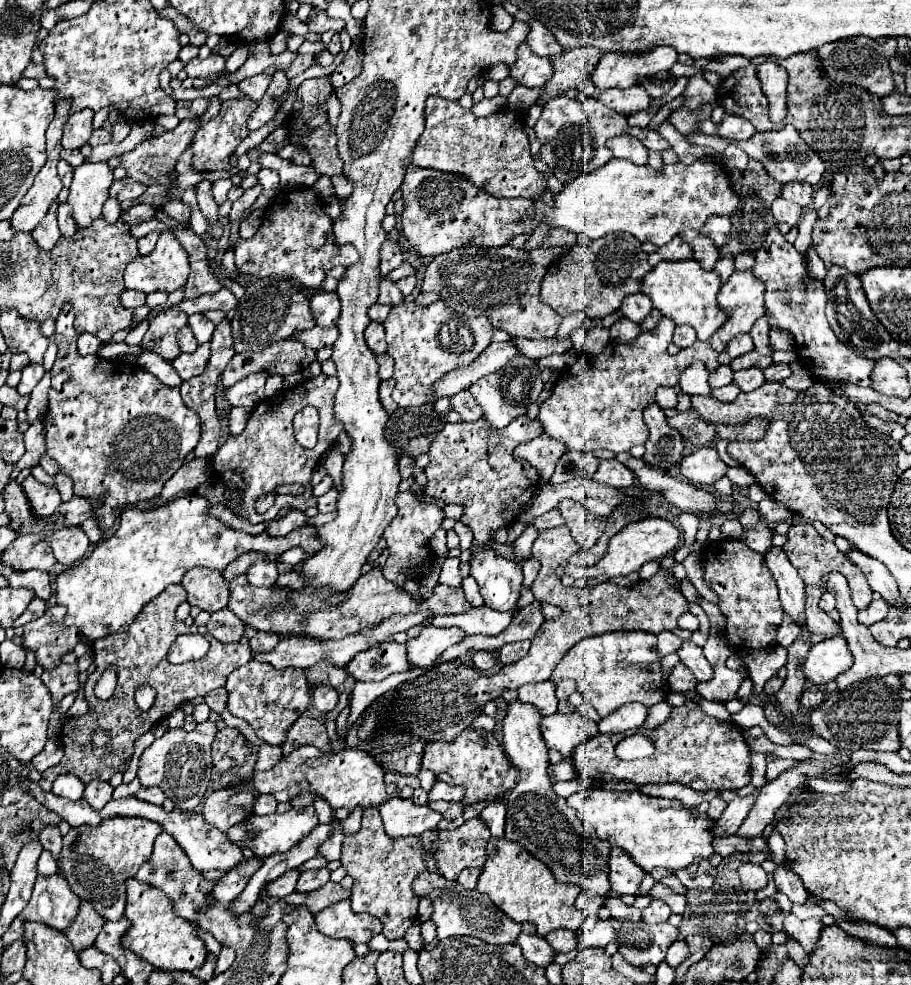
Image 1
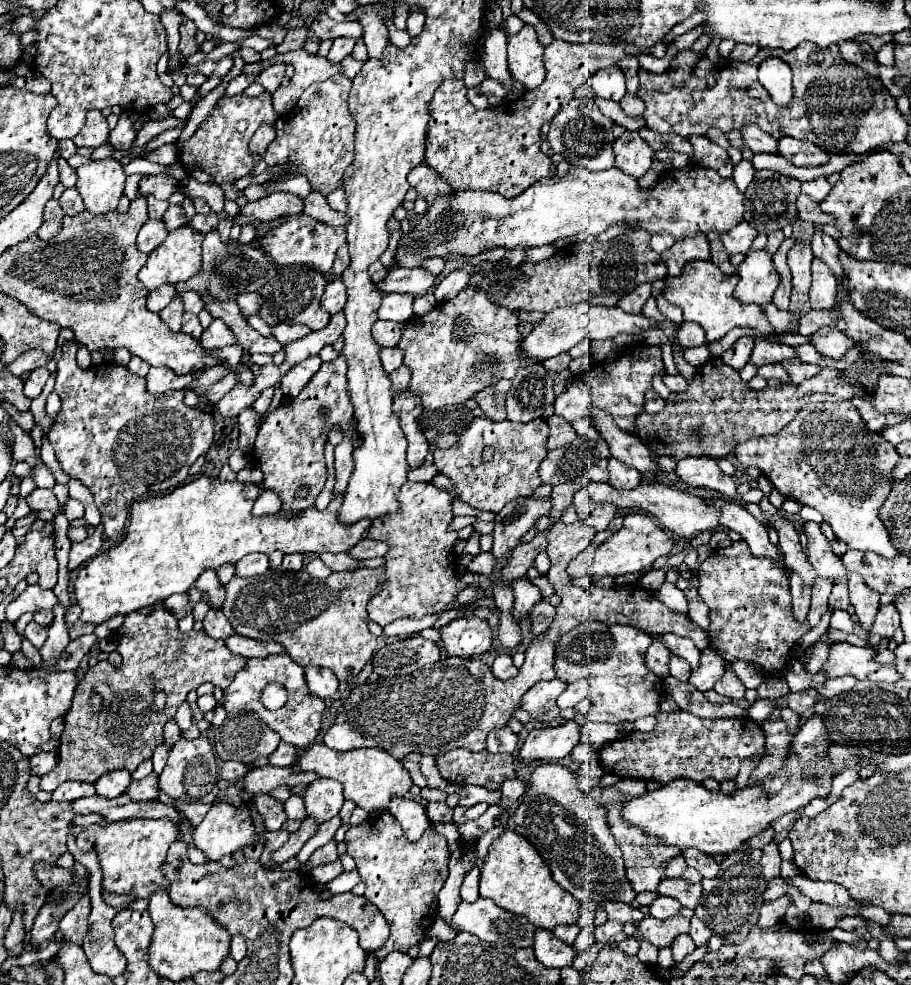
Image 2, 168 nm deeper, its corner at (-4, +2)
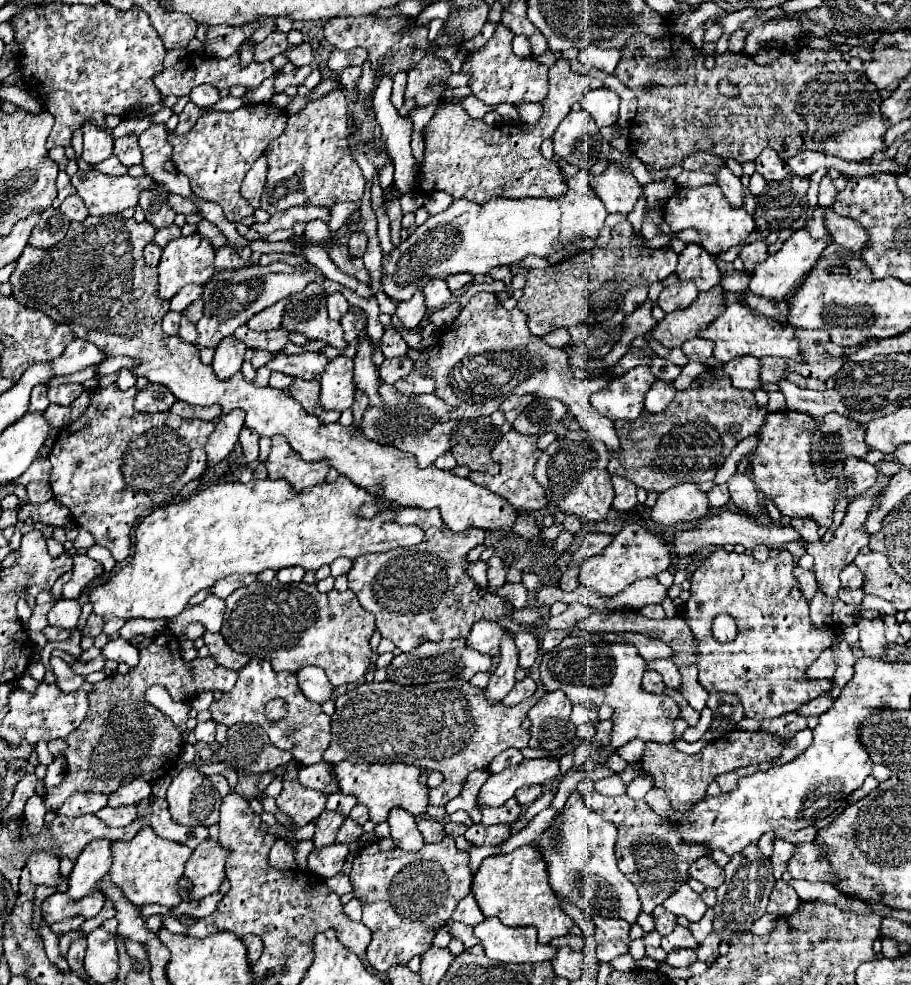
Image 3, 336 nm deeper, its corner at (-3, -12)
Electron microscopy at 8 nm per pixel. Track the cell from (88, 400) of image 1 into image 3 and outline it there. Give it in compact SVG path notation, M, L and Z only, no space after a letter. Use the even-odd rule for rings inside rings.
M114 384L108 386L108 388L96 388L90 392L90 404L88 408L84 410L84 414L80 418L76 418L72 424L68 424L66 428L60 430L54 446L52 446L52 452L50 452L50 464L52 464L52 472L50 472L50 486L52 486L52 492L54 492L54 498L60 500L68 510L70 510L70 516L78 522L78 526L82 526L84 530L88 530L96 544L100 546L106 546L114 560L116 562L122 562L128 558L130 554L130 534L132 534L132 528L136 526L136 522L150 510L158 508L158 506L164 506L164 504L172 504L172 500L178 496L178 492L192 480L200 478L206 470L206 442L208 442L208 436L214 428L214 422L204 422L204 420L184 420L176 414L172 414L170 410L168 412L158 412L158 414L142 414L142 412L136 412L134 410L134 398L136 398L136 388L130 388L130 390L118 390Z

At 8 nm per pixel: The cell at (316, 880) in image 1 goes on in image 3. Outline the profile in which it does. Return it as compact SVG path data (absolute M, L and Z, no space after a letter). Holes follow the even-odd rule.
M344 874L326 878L324 882L326 882L326 886L328 886L334 894L338 894L338 896L342 896L342 894L346 894L346 892L352 892L352 884L350 884L348 876L344 876Z

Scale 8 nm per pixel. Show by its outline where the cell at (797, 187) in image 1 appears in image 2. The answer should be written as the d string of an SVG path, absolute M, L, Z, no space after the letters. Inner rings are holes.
M819 176L819 178L813 180L813 182L803 182L803 184L801 184L801 192L803 192L803 194L809 194L813 200L821 202L821 200L825 200L825 196L831 192L831 184L827 182L827 178Z

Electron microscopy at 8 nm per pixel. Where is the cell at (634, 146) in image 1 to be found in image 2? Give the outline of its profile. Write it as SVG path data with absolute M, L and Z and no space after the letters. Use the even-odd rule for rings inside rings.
M625 132L613 142L613 154L615 168L629 174L631 178L641 178L651 166L653 150L637 132Z

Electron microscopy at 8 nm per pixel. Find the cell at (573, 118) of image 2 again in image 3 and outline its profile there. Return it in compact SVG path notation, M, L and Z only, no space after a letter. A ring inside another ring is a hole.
M586 110L570 112L556 128L554 154L580 170L590 170L592 164L608 162L610 144L602 138L600 128Z

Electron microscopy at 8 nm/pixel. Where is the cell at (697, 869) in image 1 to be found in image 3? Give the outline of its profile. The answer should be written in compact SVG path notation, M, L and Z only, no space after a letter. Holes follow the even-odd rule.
M702 856L698 858L692 866L690 866L690 876L698 882L702 882L708 888L718 888L724 882L724 870L720 866L714 864L714 860L710 856Z

